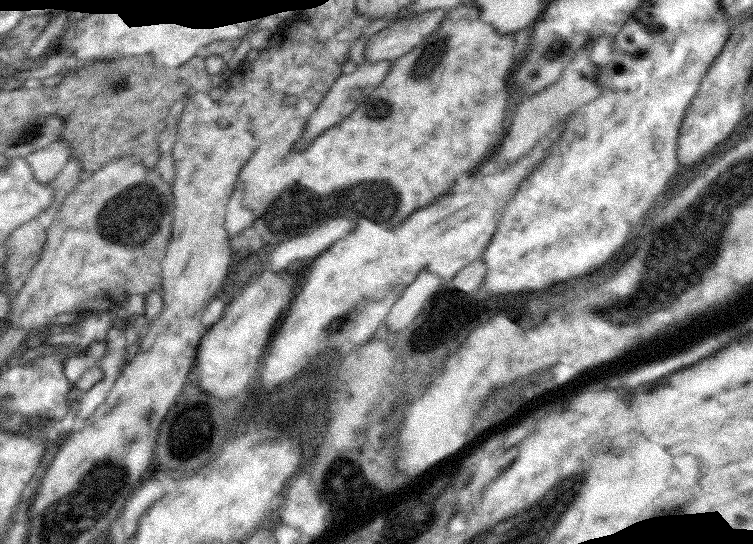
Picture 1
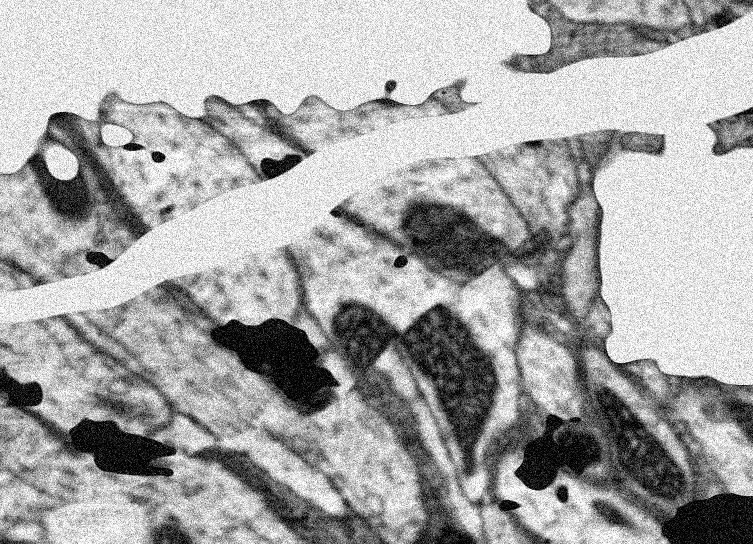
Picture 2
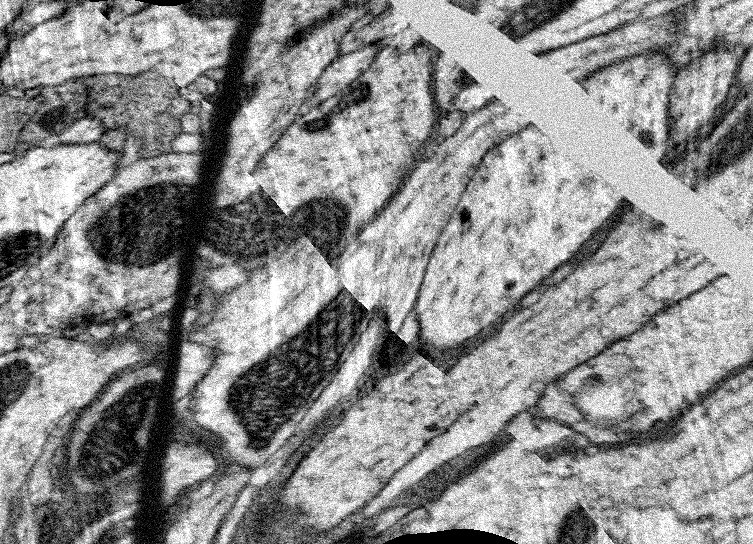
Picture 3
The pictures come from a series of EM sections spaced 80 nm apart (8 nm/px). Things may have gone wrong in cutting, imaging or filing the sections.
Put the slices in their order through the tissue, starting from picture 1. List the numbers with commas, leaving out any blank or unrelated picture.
1, 2, 3

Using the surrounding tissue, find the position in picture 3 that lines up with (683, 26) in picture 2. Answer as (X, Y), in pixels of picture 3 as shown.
(16, 79)

